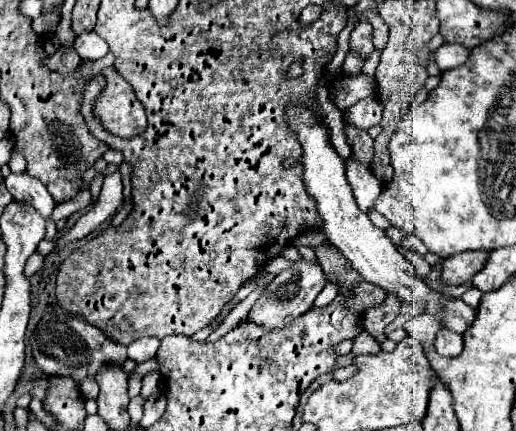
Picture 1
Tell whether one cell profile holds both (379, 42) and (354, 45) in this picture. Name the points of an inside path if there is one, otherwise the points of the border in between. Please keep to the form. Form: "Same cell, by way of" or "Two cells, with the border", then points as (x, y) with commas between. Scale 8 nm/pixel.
Two cells, with the border (360, 21), (368, 21), (373, 26), (372, 42), (374, 45), (374, 50)

